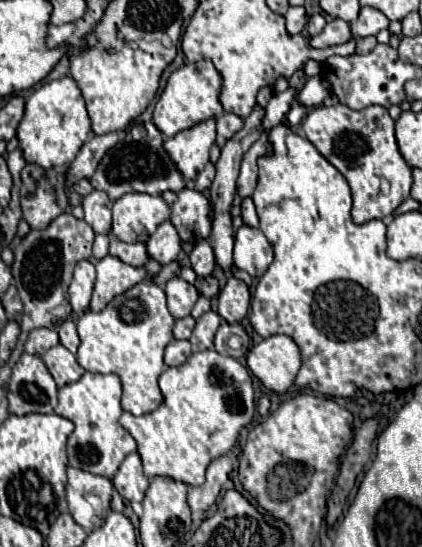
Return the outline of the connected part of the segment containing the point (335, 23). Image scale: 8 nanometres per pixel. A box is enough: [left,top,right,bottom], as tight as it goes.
[310,18,352,48]

